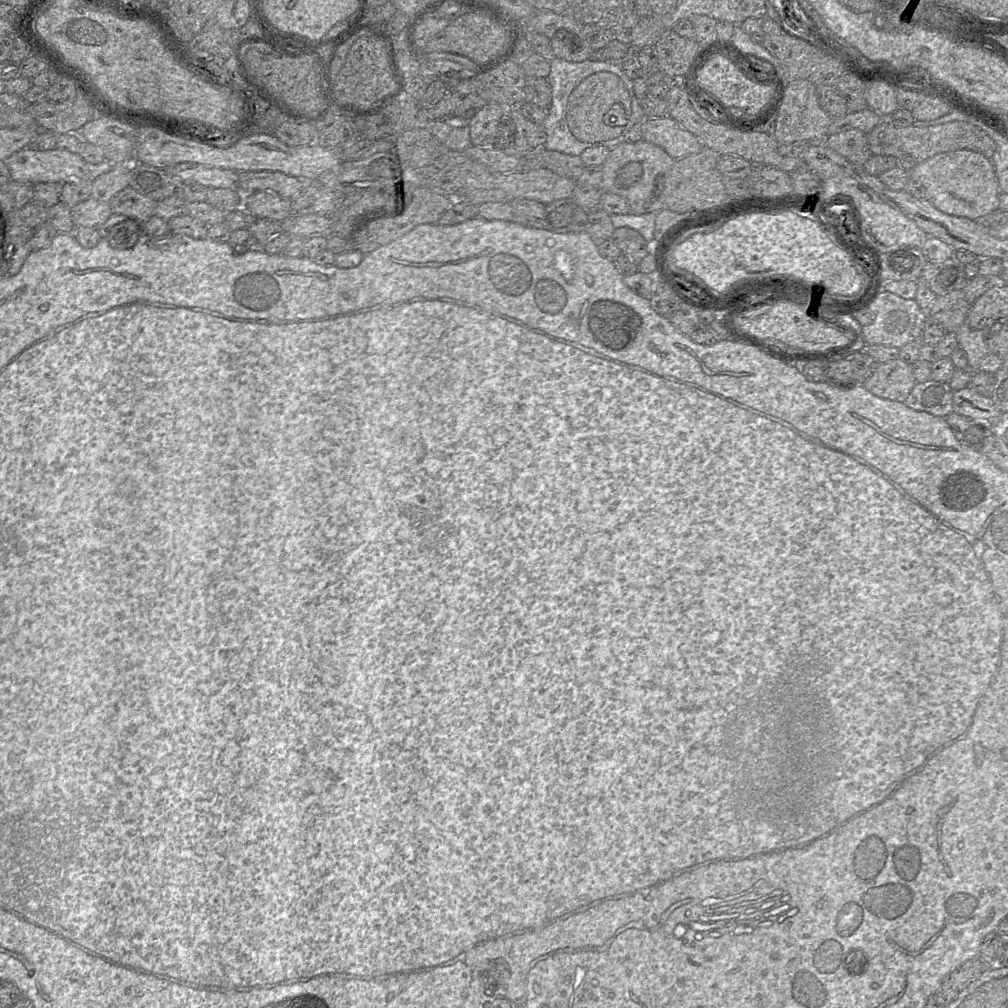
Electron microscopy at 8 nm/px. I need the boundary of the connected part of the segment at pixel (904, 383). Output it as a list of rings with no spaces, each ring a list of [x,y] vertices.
[[[898,358],[879,363],[874,373],[863,385],[875,396],[904,402],[916,383],[910,364]]]

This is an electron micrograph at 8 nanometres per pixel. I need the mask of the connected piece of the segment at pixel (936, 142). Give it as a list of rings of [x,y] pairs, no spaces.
[[[883,119],[869,133],[867,142],[872,155],[900,157],[911,155],[918,162],[923,162],[937,154],[956,150],[972,150],[991,159],[996,150],[995,142],[979,127],[965,121],[952,121],[929,127],[896,127],[889,119]]]

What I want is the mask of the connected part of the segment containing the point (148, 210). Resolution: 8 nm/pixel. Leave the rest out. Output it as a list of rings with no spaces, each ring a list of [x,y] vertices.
[[[127,186],[113,197],[110,205],[113,214],[135,218],[144,223],[155,215],[157,201]]]

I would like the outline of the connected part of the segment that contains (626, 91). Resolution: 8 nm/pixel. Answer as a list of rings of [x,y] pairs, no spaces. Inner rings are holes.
[[[560,58],[550,59],[550,73],[546,78],[551,86],[552,99],[547,116],[542,124],[546,132],[545,149],[580,156],[589,147],[613,148],[626,141],[629,130],[644,121],[645,113],[637,98],[633,80],[621,69],[621,65],[585,60],[569,62]]]

